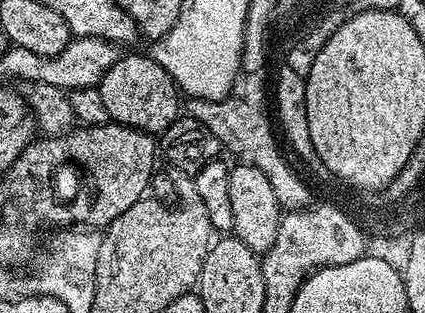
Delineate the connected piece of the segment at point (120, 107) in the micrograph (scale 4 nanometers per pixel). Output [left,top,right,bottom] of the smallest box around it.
[98,52,181,136]

